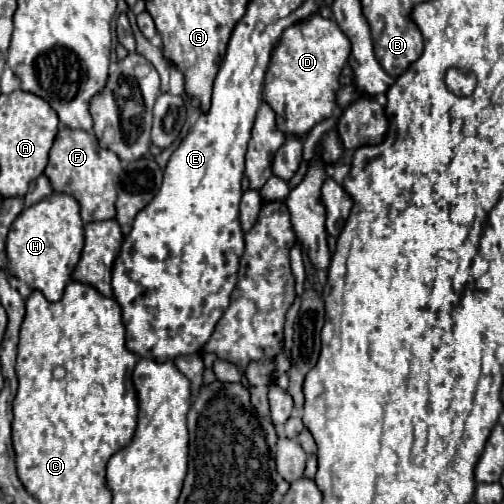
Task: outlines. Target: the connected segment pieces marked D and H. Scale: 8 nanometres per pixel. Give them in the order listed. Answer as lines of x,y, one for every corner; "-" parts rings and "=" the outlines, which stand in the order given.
311,14
307,22
297,22
283,32
279,46
271,54
271,66
263,86
265,102
275,110
277,124
285,134
303,136
317,122
331,116
335,94
339,90
339,74
351,54
351,42
335,20
=
51,192
41,202
25,208
7,234
7,258
9,272
27,282
29,288
41,290
49,302
57,302
63,296
71,272
83,250
83,222
79,222
79,204
75,198
63,192

